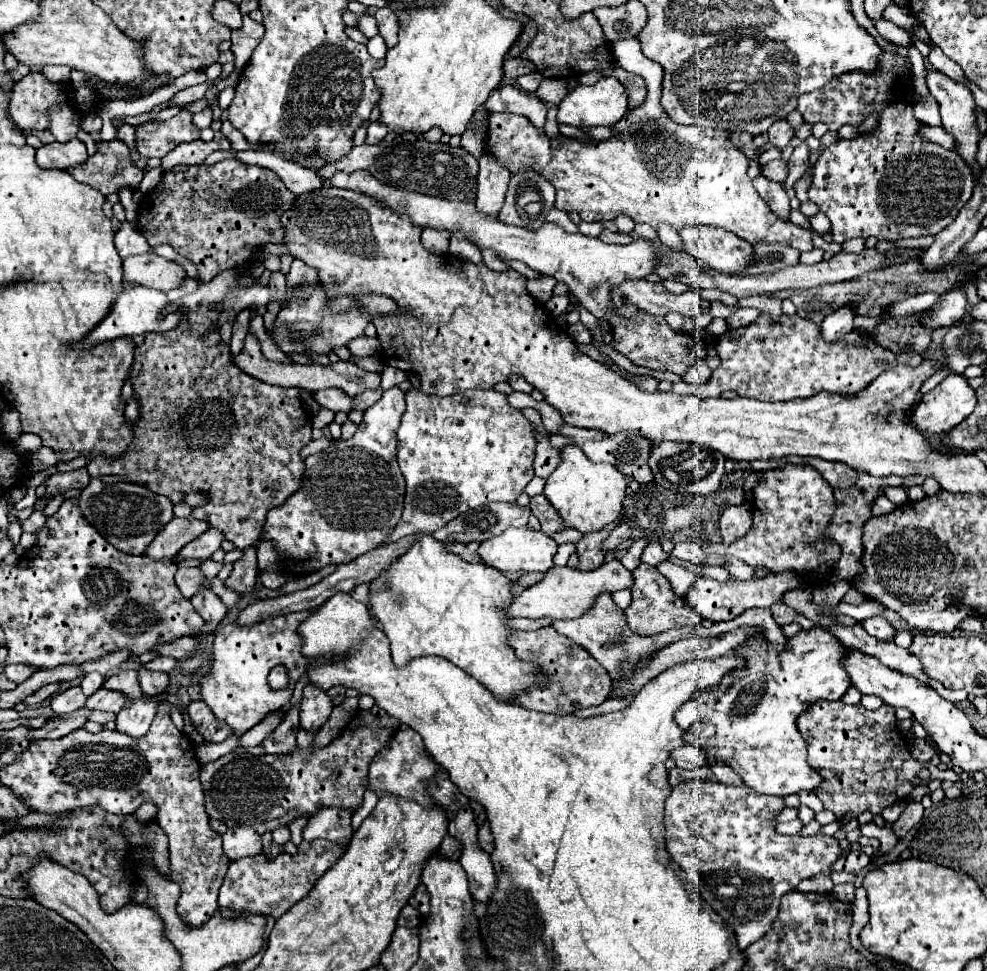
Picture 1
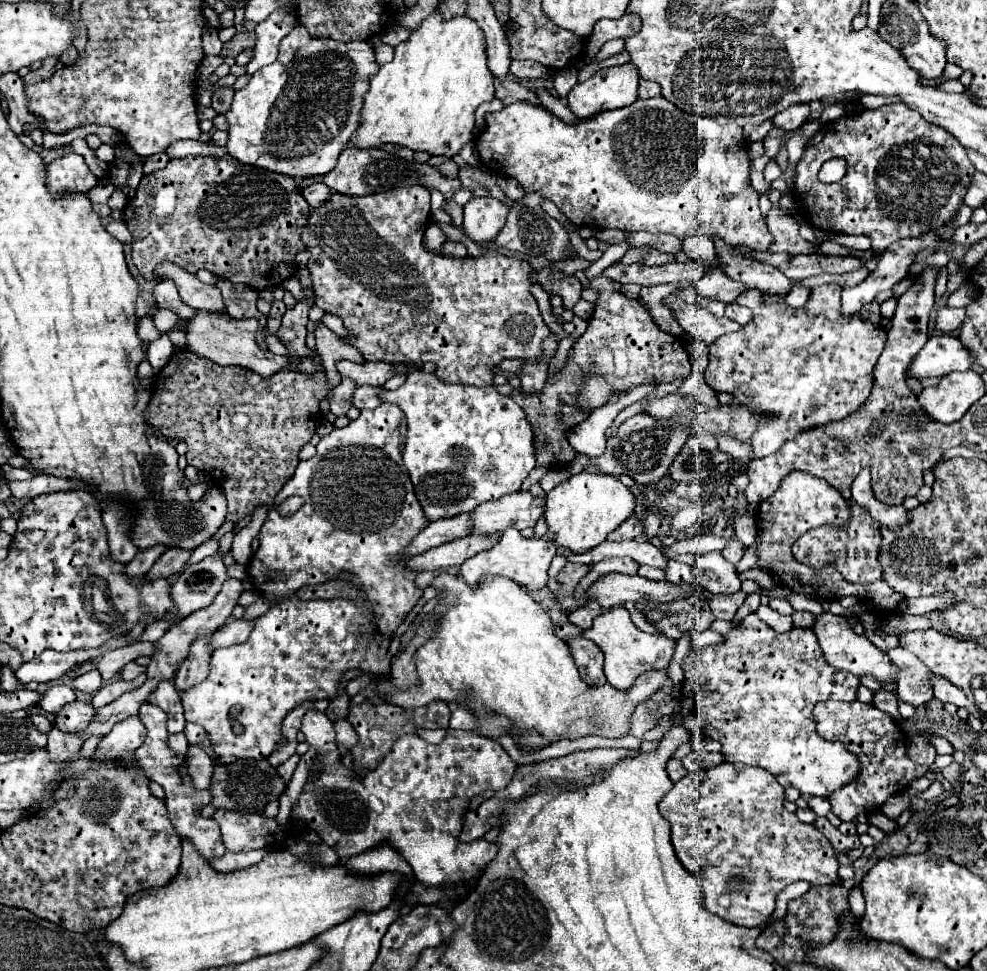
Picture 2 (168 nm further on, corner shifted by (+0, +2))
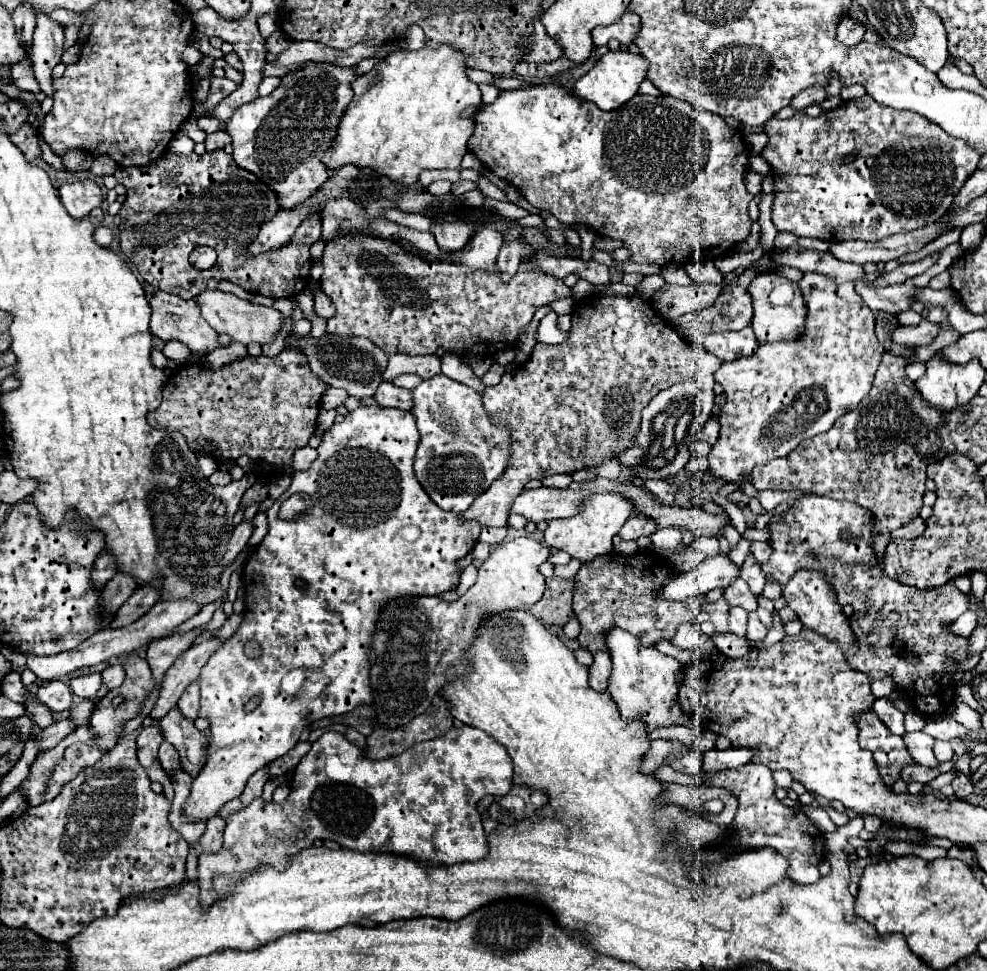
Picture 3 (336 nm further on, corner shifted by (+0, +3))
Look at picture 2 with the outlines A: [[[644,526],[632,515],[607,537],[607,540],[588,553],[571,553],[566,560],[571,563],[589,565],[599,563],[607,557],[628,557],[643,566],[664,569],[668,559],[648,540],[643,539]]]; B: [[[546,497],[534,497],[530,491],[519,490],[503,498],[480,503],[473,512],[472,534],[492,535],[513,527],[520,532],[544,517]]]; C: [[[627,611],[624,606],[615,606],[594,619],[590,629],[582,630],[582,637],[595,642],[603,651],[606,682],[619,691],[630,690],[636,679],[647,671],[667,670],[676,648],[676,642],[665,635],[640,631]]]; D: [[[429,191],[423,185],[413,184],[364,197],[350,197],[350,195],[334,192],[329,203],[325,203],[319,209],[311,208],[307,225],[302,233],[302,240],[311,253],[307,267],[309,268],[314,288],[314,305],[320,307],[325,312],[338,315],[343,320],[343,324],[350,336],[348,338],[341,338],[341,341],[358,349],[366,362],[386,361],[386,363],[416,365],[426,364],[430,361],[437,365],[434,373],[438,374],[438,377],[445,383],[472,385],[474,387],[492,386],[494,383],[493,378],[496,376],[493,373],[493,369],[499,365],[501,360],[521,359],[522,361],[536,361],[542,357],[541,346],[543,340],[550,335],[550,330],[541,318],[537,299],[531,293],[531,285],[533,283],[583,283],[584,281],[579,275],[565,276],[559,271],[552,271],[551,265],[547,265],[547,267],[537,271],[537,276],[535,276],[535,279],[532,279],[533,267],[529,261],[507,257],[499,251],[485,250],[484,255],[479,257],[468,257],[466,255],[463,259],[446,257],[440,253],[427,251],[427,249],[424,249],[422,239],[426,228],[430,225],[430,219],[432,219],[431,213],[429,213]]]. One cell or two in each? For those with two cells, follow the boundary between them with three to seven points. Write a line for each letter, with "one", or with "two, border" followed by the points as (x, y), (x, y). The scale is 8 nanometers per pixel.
A: two, border (642, 539), (624, 540), (607, 540)
B: one
C: one
D: one

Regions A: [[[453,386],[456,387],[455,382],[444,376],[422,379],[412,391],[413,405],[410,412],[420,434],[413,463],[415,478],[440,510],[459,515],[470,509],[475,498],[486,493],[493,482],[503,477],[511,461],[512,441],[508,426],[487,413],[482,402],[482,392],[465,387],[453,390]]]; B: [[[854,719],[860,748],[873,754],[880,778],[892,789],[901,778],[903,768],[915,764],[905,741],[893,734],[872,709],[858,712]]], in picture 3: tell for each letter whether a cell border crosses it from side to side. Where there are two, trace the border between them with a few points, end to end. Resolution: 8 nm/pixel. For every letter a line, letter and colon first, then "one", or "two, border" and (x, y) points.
A: one
B: one

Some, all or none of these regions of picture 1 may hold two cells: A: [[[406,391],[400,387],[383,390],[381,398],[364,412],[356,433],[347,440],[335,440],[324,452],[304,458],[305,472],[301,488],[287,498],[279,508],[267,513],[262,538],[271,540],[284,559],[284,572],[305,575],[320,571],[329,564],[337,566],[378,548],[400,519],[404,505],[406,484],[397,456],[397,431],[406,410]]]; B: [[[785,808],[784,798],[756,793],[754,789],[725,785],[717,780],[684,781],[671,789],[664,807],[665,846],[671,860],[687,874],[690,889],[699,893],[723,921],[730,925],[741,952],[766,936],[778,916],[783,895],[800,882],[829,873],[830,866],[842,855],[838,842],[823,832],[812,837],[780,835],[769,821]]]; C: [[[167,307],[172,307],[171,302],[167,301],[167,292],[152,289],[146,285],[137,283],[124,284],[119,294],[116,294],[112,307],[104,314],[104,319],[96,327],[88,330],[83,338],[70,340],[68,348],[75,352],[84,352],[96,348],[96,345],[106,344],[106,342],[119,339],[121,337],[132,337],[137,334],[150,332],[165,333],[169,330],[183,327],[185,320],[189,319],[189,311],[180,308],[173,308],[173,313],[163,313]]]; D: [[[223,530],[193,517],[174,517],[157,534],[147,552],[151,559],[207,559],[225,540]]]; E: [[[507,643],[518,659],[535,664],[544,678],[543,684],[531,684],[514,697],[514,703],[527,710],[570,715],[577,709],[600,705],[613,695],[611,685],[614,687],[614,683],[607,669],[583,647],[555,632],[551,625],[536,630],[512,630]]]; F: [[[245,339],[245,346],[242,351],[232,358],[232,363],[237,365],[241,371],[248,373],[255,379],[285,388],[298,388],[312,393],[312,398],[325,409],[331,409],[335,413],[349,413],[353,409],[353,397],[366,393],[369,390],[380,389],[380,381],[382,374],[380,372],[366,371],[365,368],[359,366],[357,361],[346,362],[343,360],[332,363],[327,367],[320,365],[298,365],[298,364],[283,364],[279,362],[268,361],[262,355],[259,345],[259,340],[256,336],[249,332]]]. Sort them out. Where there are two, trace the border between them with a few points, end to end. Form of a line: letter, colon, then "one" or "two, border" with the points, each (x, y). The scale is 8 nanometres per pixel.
A: one
B: one
C: one
D: two, border (210, 526), (193, 538), (175, 556), (176, 558)
E: one
F: two, border (311, 392), (333, 387), (338, 388), (352, 398)

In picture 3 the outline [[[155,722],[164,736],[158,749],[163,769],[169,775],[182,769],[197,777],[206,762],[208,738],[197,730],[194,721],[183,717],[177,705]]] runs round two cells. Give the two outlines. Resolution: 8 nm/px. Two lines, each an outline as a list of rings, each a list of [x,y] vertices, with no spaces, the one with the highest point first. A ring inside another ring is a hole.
[[[177,705],[155,722],[164,739],[177,749],[182,770],[197,777],[206,762],[208,738],[197,730],[194,721],[183,717]]]
[[[163,739],[162,744],[158,749],[158,756],[163,769],[168,771],[169,775],[174,774],[177,770],[182,769],[179,754],[167,740]]]

